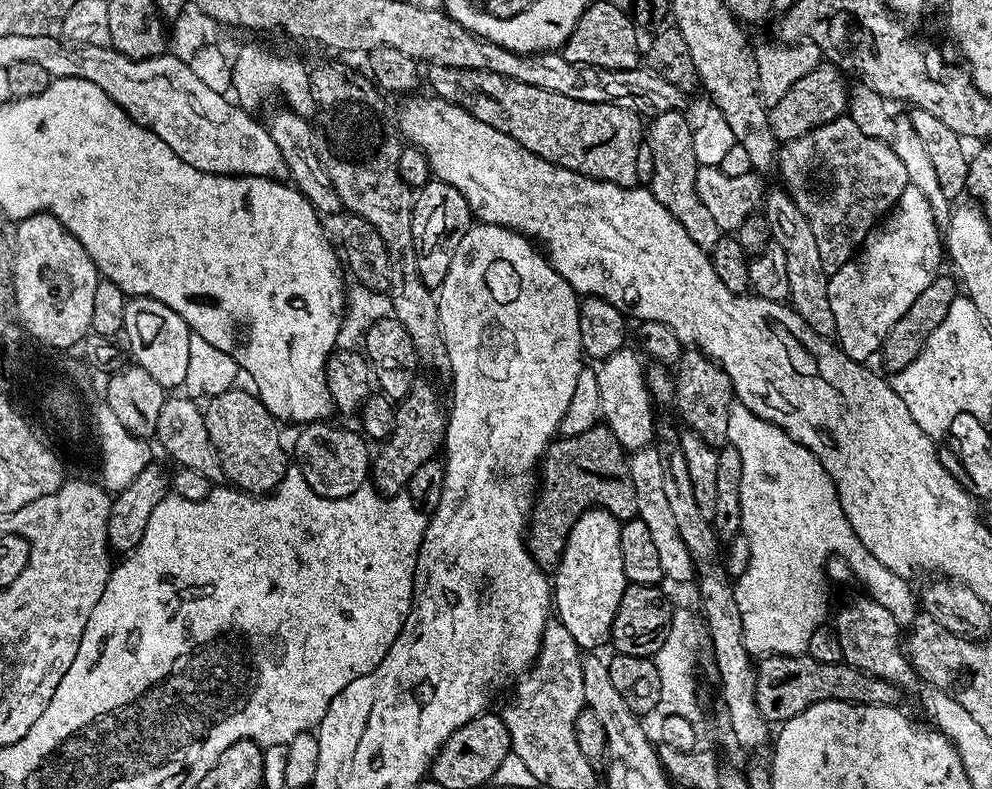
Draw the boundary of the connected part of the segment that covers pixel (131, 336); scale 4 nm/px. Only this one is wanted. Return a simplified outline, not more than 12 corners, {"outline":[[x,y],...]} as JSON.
{"outline":[[129,299],[123,335],[139,368],[176,390],[192,329],[170,306]]}

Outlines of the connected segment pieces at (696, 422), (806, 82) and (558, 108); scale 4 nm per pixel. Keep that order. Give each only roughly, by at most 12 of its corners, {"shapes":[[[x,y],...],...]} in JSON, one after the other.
{"shapes":[[[695,346],[674,365],[683,427],[728,444],[730,378]],[[835,64],[802,74],[768,108],[777,141],[802,138],[848,110]],[[434,64],[435,95],[566,170],[637,187],[642,118]]]}

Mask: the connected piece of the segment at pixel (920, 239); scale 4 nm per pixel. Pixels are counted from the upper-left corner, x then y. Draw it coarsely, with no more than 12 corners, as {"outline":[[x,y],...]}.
{"outline":[[908,183],[828,277],[835,339],[868,362],[938,275],[942,230]]}

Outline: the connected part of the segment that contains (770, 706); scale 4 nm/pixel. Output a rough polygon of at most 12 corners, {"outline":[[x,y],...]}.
{"outline":[[765,656],[758,710],[783,722],[818,702],[897,707],[902,690],[843,662]]}

